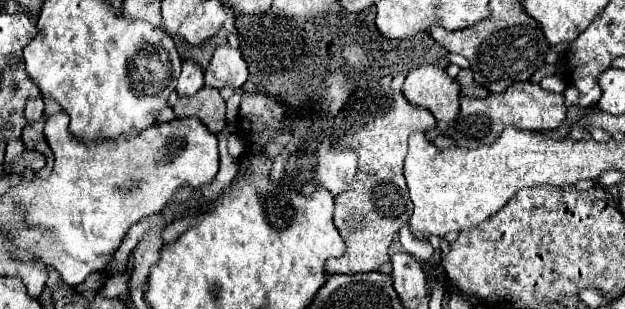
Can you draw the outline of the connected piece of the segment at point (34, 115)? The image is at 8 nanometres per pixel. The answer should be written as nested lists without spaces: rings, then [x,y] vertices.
[[[29,99],[25,105],[25,117],[27,121],[39,121],[43,117],[43,99]]]

